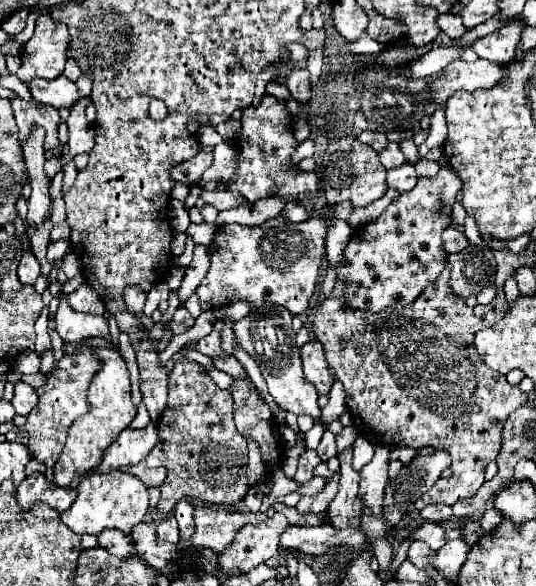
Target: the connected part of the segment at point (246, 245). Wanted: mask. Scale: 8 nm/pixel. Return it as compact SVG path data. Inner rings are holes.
M324 208L322 214L298 224L276 216L262 226L220 226L208 248L212 260L210 270L196 290L202 310L218 308L230 304L232 300L248 300L254 308L258 308L262 306L262 300L266 300L286 306L292 314L304 312L308 308L310 296L314 294L322 268L328 216L332 218L332 212Z

